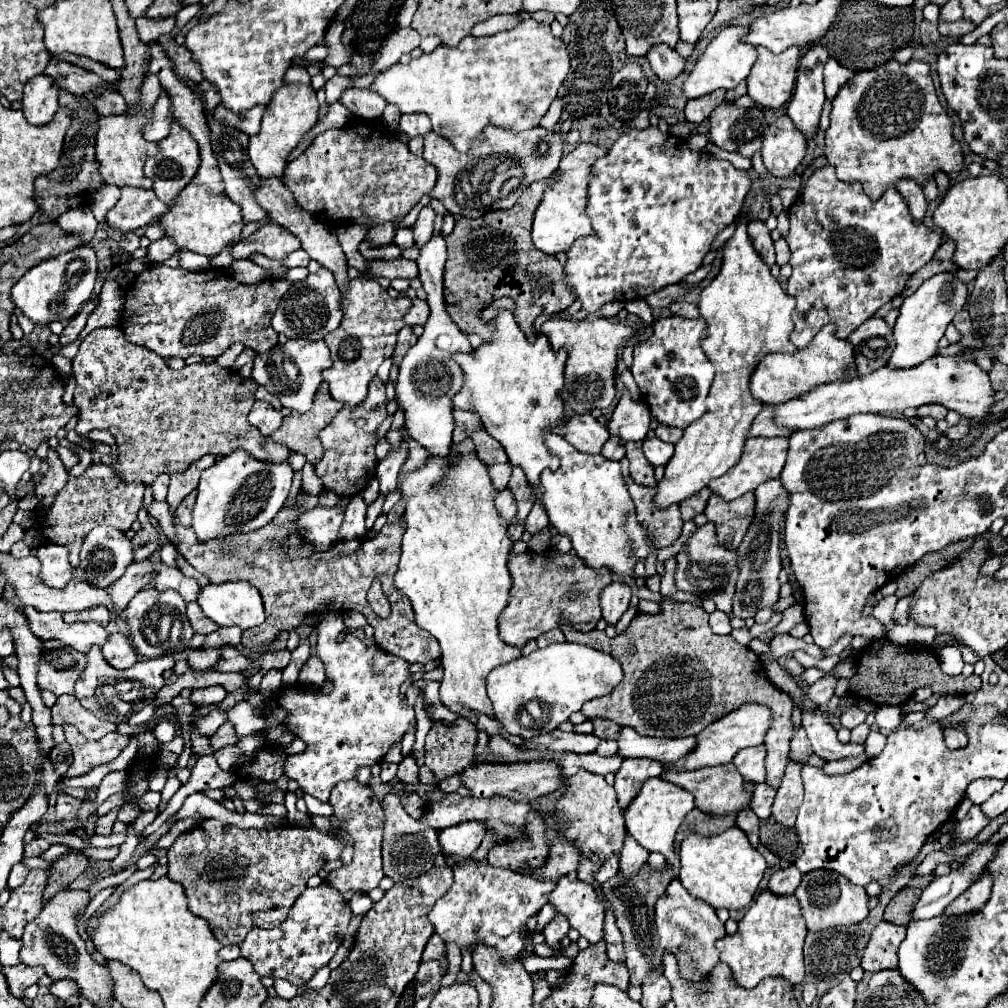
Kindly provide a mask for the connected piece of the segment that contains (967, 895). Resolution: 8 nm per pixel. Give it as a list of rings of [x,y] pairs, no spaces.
[[[984,872],[978,882],[974,882],[962,896],[958,896],[950,904],[950,908],[946,908],[946,912],[948,914],[964,914],[964,912],[980,910],[990,898],[990,888],[992,888],[992,878],[988,872]]]

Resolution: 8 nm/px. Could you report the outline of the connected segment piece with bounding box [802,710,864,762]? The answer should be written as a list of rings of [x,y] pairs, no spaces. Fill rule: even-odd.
[[[820,710],[802,712],[802,728],[814,748],[814,754],[830,760],[842,760],[848,756],[858,756],[864,752],[864,744],[842,744],[836,738],[836,730],[830,724],[828,714]]]

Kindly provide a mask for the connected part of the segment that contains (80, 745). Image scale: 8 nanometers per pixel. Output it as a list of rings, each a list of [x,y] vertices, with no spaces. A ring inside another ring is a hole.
[[[64,726],[66,740],[70,742],[70,746],[74,746],[72,748],[74,750],[74,762],[72,762],[70,770],[68,770],[68,776],[84,776],[94,766],[100,766],[104,762],[112,762],[128,746],[126,736],[120,736],[116,732],[106,734],[102,740],[88,742],[88,740],[84,740],[80,736],[74,736],[78,732],[72,732],[72,730],[76,730],[76,728]]]

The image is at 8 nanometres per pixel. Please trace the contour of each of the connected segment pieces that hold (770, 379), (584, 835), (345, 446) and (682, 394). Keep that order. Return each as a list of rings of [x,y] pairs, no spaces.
[[[826,324],[816,334],[816,338],[808,348],[798,350],[796,354],[768,354],[754,370],[750,380],[750,390],[752,396],[764,404],[784,404],[786,400],[802,396],[820,384],[848,380],[848,368],[850,368],[850,378],[852,380],[858,378],[858,370],[854,364],[854,346],[848,340],[840,340],[836,336],[834,324]]]
[[[578,772],[576,776],[570,776],[570,784],[566,786],[568,794],[558,802],[556,812],[562,822],[562,834],[566,840],[572,840],[574,846],[584,854],[594,854],[604,864],[610,856],[620,858],[620,850],[626,838],[626,826],[624,826],[624,812],[618,806],[616,792],[606,780],[598,774],[590,772]]]
[[[376,376],[376,380],[370,382],[366,400],[362,400],[362,404],[358,404],[356,408],[344,406],[338,416],[320,432],[320,440],[326,452],[320,464],[316,464],[316,476],[324,482],[326,490],[334,490],[336,494],[350,498],[360,494],[376,476],[376,430],[386,418],[386,402],[388,400],[384,396],[384,382]]]
[[[680,316],[660,318],[654,324],[654,334],[644,344],[634,348],[634,364],[630,368],[650,414],[666,426],[686,428],[706,412],[706,396],[714,380],[714,366],[700,348],[700,340],[706,336],[706,322],[686,320]]]

